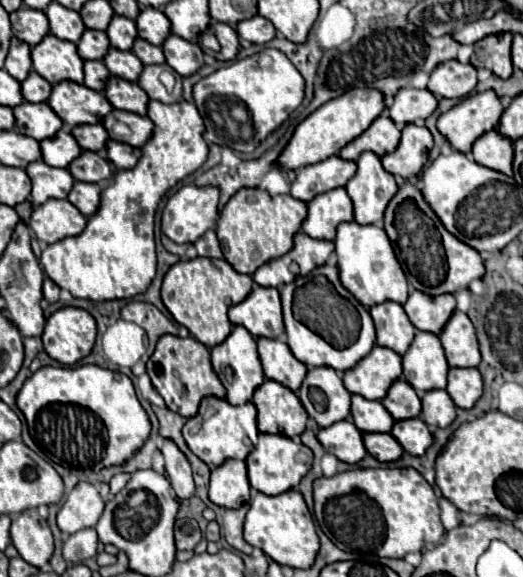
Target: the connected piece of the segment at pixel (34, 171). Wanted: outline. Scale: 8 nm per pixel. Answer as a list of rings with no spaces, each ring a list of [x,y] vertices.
[[[41,160],[29,164],[27,174],[31,178],[31,204],[37,208],[49,198],[67,198],[69,188],[73,188],[73,176],[65,168],[53,168]]]

